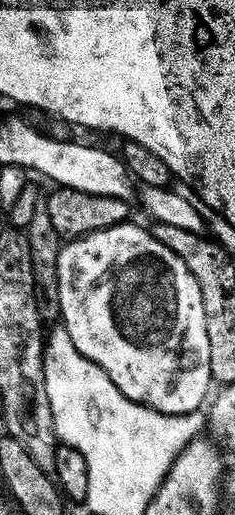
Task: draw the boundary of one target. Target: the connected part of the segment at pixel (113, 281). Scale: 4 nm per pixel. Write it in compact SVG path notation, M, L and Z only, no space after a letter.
M128 220L60 245L59 318L77 352L100 366L126 398L162 414L188 414L208 401L213 387L201 288L181 256L154 238L146 225L134 226L133 222Z

